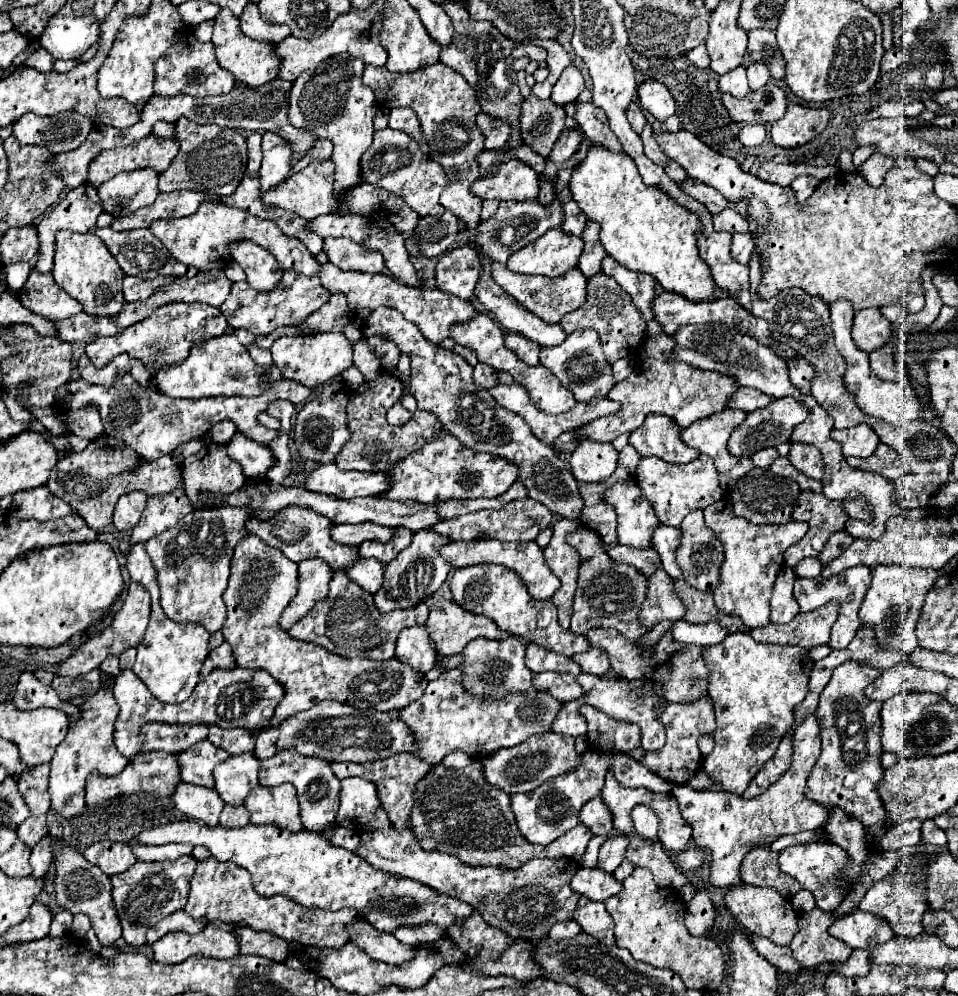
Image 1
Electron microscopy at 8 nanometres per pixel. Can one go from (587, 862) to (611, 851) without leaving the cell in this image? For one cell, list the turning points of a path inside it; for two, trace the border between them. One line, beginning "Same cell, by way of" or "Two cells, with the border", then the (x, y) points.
Two cells, with the border (597, 867), (599, 862), (600, 848), (606, 843), (608, 836)

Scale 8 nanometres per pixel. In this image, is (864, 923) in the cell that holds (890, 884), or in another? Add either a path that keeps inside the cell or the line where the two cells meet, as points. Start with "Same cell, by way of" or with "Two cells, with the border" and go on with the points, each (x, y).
Two cells, with the border (856, 908), (863, 910), (864, 912), (877, 914), (878, 916), (884, 918), (884, 920), (887, 920), (890, 923), (890, 926), (893, 928), (895, 935)

